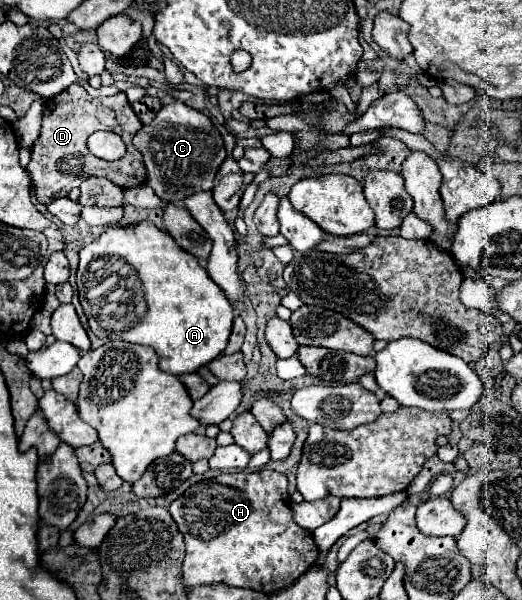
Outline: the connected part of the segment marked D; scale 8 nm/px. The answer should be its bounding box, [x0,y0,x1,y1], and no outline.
[27,84,145,206]

